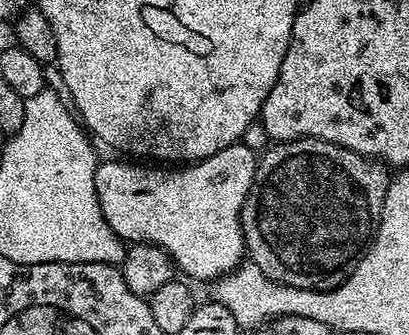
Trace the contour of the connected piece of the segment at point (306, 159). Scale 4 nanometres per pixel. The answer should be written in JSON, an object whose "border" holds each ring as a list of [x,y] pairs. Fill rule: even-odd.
{"border":[[[308,138],[287,140],[266,147],[260,153],[253,185],[247,194],[245,204],[241,207],[241,233],[245,236],[245,251],[248,259],[255,266],[259,266],[259,270],[263,270],[263,274],[267,274],[267,278],[271,278],[275,282],[300,288],[316,288],[318,292],[330,292],[341,283],[343,277],[353,273],[353,267],[360,262],[365,249],[373,243],[373,235],[376,234],[377,227],[381,225],[383,198],[387,194],[391,179],[390,173],[387,174],[384,170],[386,171],[378,161],[368,156],[360,156],[358,152],[352,152],[326,140],[310,140]]]}

